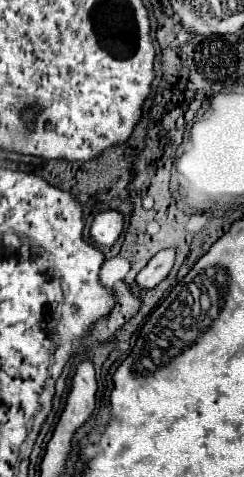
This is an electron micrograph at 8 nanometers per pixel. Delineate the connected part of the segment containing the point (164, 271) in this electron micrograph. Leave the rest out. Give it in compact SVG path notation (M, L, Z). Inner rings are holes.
M163 249L159 251L139 273L137 273L137 285L141 289L153 289L155 285L159 285L171 271L175 261L175 251L171 249Z

